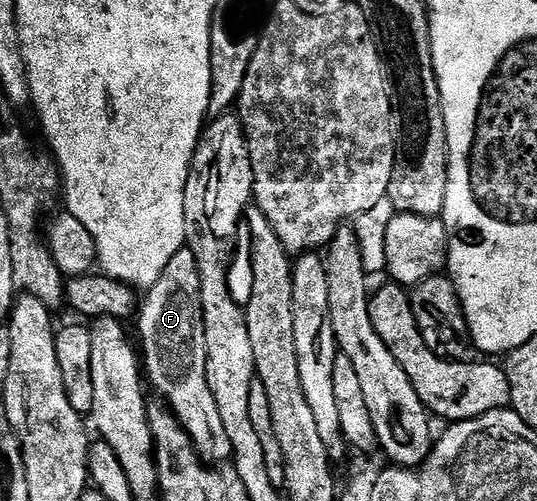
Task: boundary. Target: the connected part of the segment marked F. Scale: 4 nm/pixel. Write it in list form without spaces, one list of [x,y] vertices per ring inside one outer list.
[[[184,248],[177,251],[177,255],[173,255],[173,259],[169,259],[169,264],[165,267],[165,271],[161,271],[161,279],[157,279],[157,283],[152,289],[146,290],[144,299],[141,301],[141,312],[139,317],[139,337],[143,340],[143,349],[141,345],[141,365],[145,370],[146,380],[160,393],[162,400],[168,409],[174,413],[175,418],[181,423],[181,427],[191,437],[195,450],[199,452],[200,457],[207,463],[223,463],[231,456],[231,444],[229,443],[229,435],[225,435],[225,427],[221,423],[221,415],[217,412],[217,403],[213,399],[213,391],[209,391],[209,383],[207,382],[207,344],[205,343],[205,323],[203,322],[203,308],[201,307],[201,275],[197,271],[197,259],[193,259],[193,251]]]

